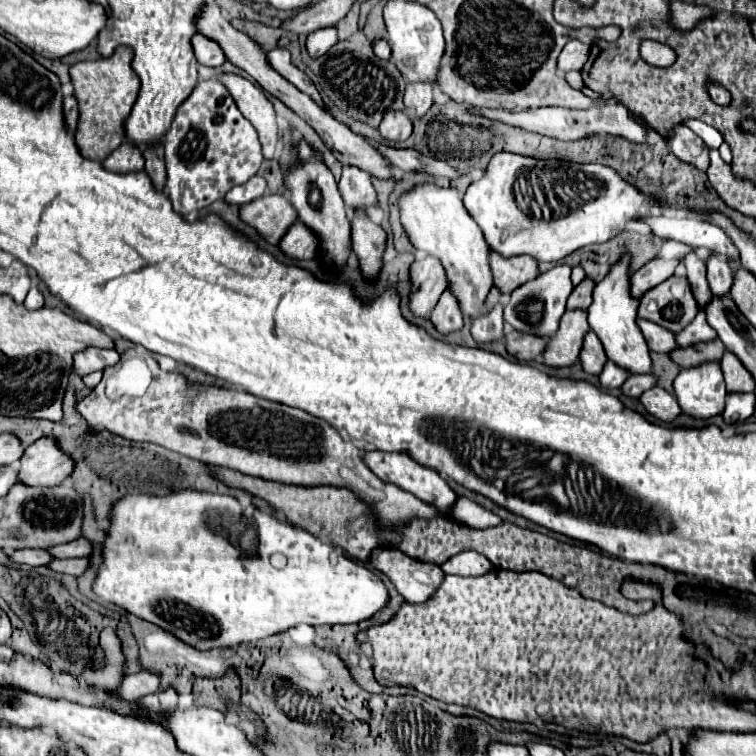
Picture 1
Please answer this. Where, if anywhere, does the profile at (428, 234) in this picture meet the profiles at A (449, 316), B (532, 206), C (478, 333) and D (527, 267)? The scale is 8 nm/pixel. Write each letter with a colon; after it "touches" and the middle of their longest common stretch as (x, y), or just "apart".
A: touches (458, 301)
B: touches (475, 222)
C: touches (483, 303)
D: touches (489, 267)

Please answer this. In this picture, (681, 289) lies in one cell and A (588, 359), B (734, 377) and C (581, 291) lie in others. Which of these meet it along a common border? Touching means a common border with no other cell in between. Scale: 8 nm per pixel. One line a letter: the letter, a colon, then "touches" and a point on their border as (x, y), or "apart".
A: apart
B: apart
C: apart

